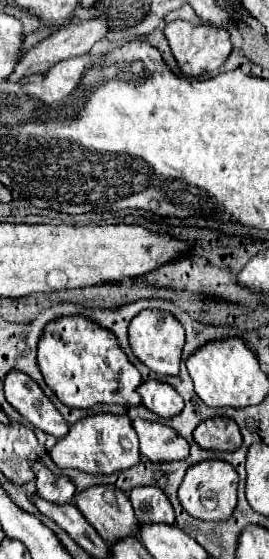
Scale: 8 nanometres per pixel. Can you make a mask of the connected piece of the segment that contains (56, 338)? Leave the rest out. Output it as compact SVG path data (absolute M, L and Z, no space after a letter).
M61 315L45 325L37 345L37 363L45 383L67 407L87 409L97 403L141 403L137 393L141 373L127 359L115 335L83 315Z

